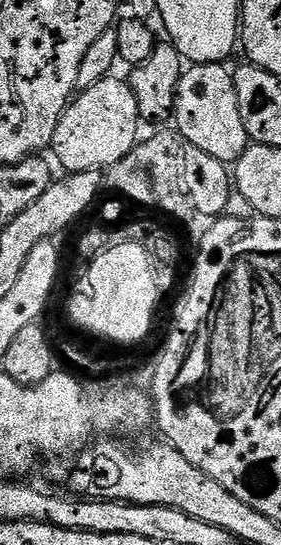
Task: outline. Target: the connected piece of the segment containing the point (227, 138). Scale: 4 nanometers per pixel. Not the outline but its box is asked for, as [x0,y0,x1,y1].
[175,64,251,166]

